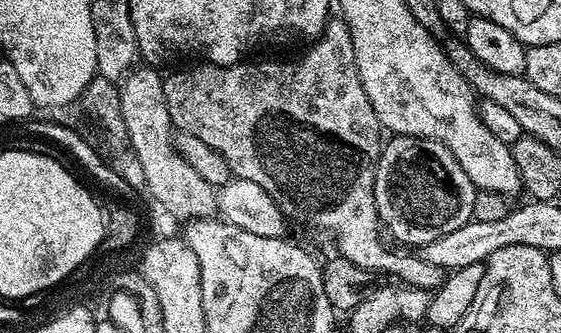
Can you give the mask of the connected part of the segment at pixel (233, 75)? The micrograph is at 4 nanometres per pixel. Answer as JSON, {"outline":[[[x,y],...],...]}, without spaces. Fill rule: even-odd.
{"outline":[[[331,20],[322,37],[307,46],[310,47],[295,62],[243,60],[234,66],[201,64],[166,74],[162,79],[164,98],[173,129],[200,136],[204,144],[209,144],[228,160],[234,178],[260,184],[291,223],[327,230],[338,245],[337,253],[352,260],[352,264],[360,264],[360,268],[372,270],[378,276],[391,274],[394,277],[391,279],[403,286],[431,292],[438,290],[446,282],[447,270],[426,263],[410,252],[393,254],[378,235],[380,219],[374,199],[374,181],[384,131],[372,110],[368,92],[364,92],[364,84],[360,84],[350,29],[341,20]]]}

